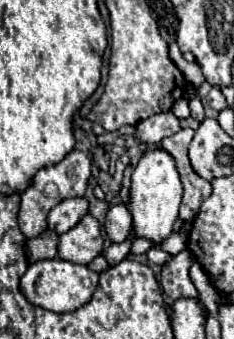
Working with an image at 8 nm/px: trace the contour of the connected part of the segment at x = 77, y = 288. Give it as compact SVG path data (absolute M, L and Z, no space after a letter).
M53 258L53 260L33 262L29 270L21 276L21 290L29 302L41 308L47 308L51 312L73 312L85 306L85 302L89 302L93 290L97 290L97 282L99 282L99 274L93 272L89 266Z

